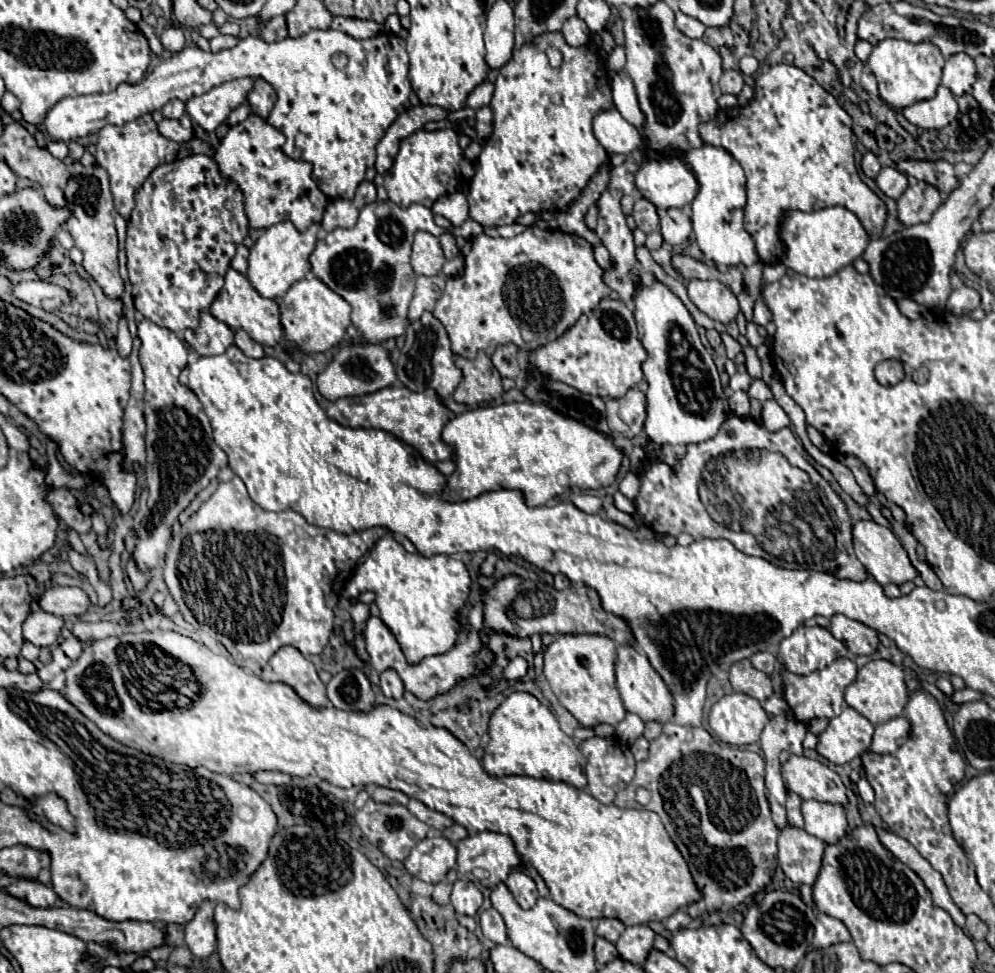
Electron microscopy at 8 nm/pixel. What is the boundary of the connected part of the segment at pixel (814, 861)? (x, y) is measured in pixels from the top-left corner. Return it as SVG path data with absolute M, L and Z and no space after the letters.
M787 824L779 830L777 848L777 862L785 876L795 884L813 884L817 878L817 868L821 868L825 842L809 836L803 828Z

